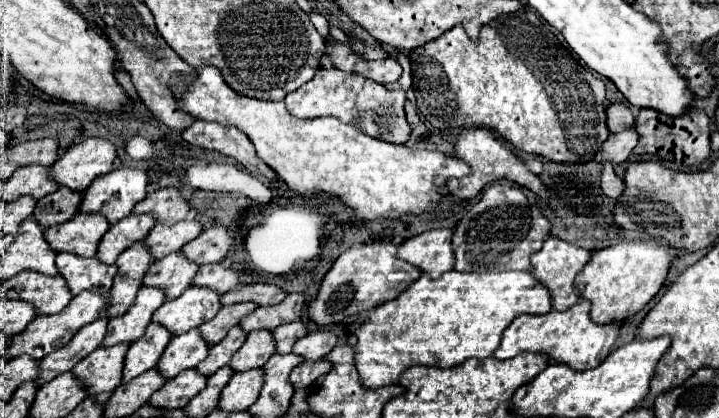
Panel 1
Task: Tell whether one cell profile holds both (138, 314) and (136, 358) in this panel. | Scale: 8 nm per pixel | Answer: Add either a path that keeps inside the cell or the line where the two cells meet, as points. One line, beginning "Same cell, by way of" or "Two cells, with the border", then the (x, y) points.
Two cells, with the border (130, 343), (136, 342), (137, 340), (139, 340), (139, 338), (142, 338), (143, 334), (145, 333), (145, 330), (147, 329), (147, 326), (152, 321)

